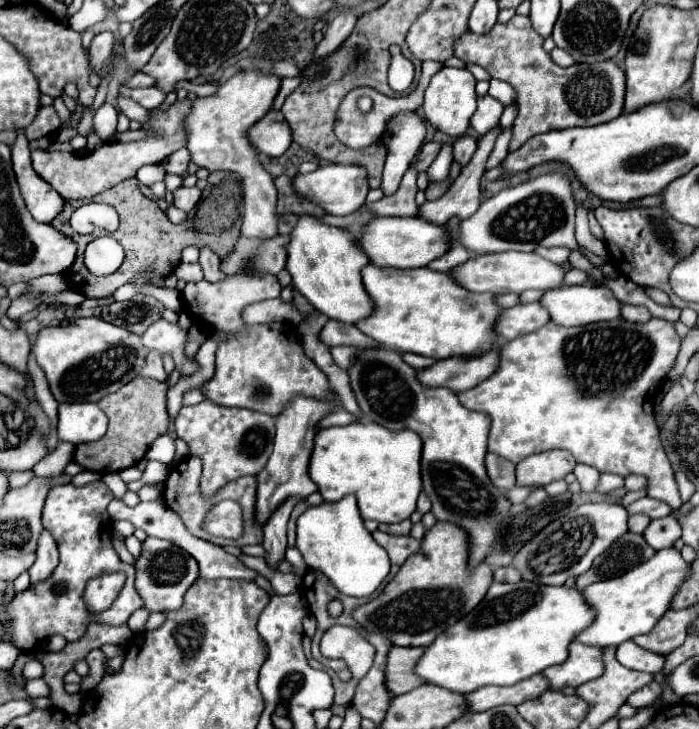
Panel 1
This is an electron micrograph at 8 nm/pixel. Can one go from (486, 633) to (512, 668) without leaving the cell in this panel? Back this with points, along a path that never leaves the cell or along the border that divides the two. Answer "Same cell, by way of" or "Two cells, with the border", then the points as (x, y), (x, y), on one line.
Same cell, by way of (491, 659)

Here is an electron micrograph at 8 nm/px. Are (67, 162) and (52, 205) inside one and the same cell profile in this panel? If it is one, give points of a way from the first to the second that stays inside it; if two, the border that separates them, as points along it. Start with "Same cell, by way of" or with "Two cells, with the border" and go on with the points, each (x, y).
Two cells, with the border (32, 151), (31, 161), (33, 169), (66, 202)

